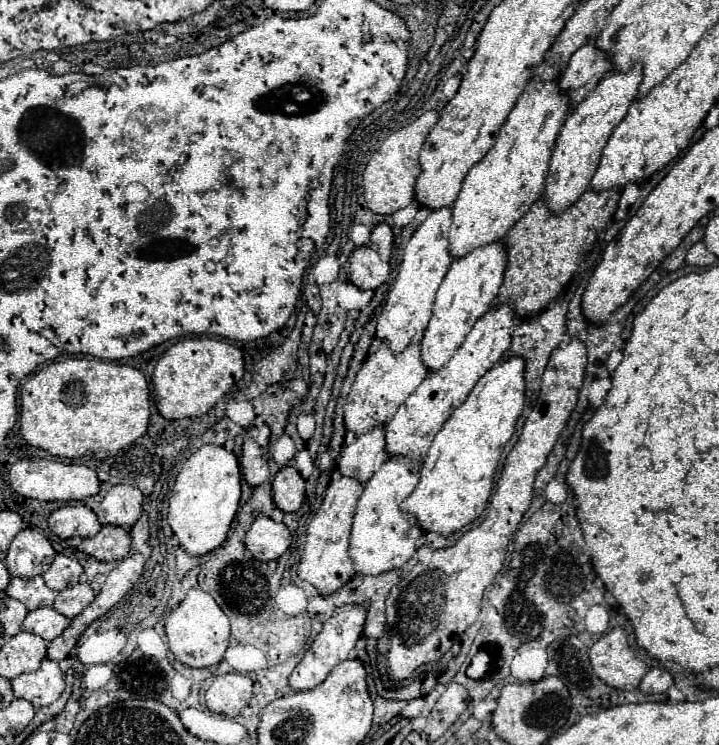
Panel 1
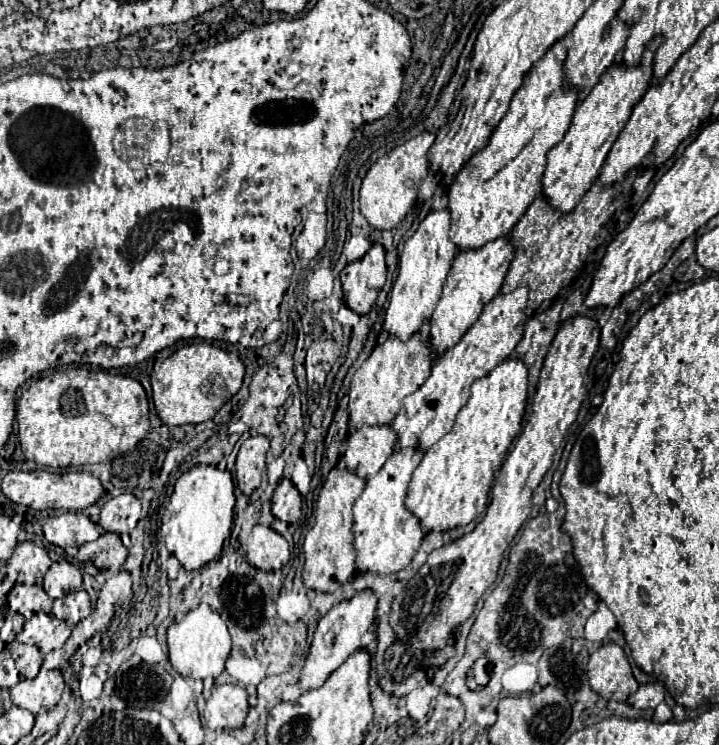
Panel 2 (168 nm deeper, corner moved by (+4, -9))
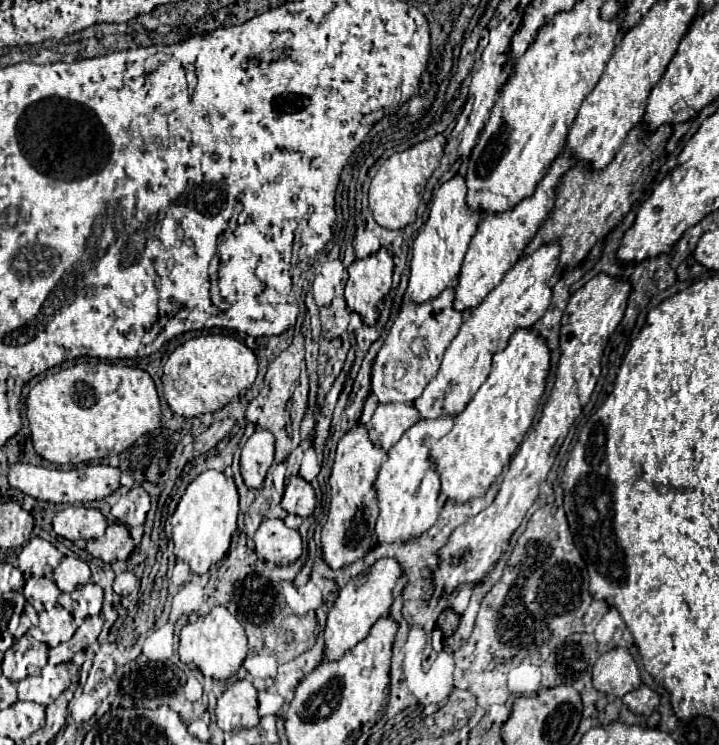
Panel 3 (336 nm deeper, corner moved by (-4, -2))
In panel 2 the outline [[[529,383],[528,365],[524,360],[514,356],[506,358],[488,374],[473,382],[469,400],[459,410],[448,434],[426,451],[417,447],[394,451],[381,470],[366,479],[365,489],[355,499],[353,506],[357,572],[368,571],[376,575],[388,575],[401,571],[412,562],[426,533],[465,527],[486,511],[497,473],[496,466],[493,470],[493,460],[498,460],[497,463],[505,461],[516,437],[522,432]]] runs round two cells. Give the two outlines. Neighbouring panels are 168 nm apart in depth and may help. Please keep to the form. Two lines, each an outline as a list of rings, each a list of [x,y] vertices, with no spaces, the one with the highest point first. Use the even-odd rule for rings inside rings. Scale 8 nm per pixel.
[[[514,356],[506,358],[488,374],[473,382],[469,400],[459,410],[451,431],[424,451],[419,466],[413,471],[405,500],[405,507],[420,520],[424,533],[465,527],[486,511],[497,473],[496,466],[493,470],[493,460],[498,460],[497,463],[505,461],[516,437],[522,432],[529,383],[528,365],[524,360]]]
[[[417,447],[396,450],[379,472],[366,479],[365,489],[355,499],[353,506],[357,572],[368,571],[376,575],[388,575],[405,569],[412,562],[426,533],[417,516],[405,507],[405,500],[413,471],[419,466],[423,456],[424,451]]]

